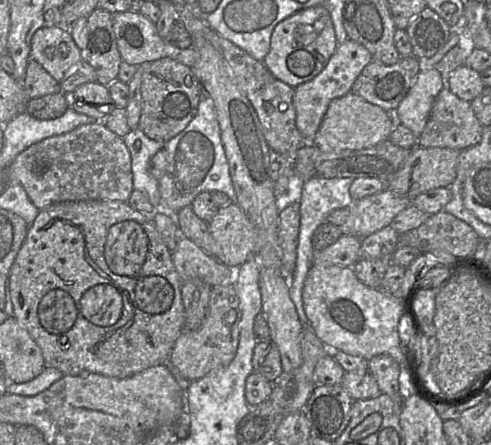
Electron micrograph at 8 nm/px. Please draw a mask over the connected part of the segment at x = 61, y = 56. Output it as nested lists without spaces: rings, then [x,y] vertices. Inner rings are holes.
[[[46,24],[34,33],[30,59],[41,65],[59,83],[83,60],[81,50],[74,42],[68,28],[53,24]]]

